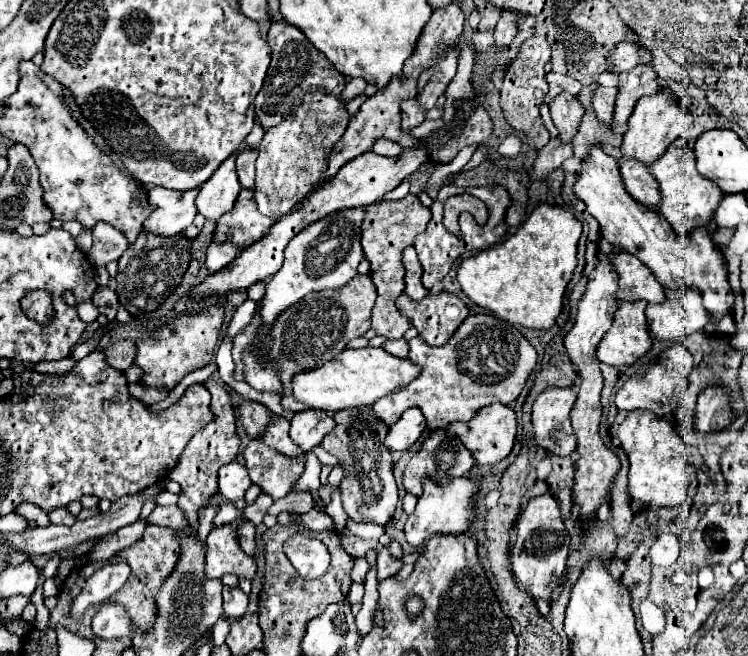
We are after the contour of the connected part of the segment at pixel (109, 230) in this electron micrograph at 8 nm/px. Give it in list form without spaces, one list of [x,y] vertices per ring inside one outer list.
[[[100,222],[92,228],[94,246],[88,252],[88,258],[94,266],[106,266],[112,260],[118,260],[124,252],[124,232],[116,230],[108,222]]]

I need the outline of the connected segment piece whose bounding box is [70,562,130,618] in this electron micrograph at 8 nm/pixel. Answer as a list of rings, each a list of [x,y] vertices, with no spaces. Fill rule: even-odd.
[[[110,562],[96,570],[84,584],[82,592],[74,598],[70,606],[72,618],[80,618],[90,606],[108,602],[128,580],[130,566],[126,562]]]

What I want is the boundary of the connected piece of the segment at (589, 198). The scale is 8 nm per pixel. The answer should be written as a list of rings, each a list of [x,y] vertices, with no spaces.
[[[592,146],[590,152],[588,152],[588,158],[584,160],[586,168],[578,174],[578,182],[574,184],[574,192],[576,196],[586,204],[586,210],[598,220],[600,224],[600,232],[602,236],[612,244],[616,246],[618,250],[626,250],[630,254],[634,254],[636,258],[640,258],[650,270],[652,274],[656,276],[656,280],[664,286],[664,288],[670,288],[670,290],[680,290],[680,288],[698,288],[704,296],[704,306],[706,310],[712,314],[712,316],[722,316],[726,314],[730,308],[732,308],[732,290],[728,286],[728,278],[726,278],[726,268],[724,268],[724,260],[722,260],[722,252],[718,250],[718,246],[712,242],[710,234],[706,228],[696,228],[688,240],[680,240],[678,234],[672,230],[672,226],[668,224],[668,220],[664,220],[664,216],[658,216],[656,210],[648,208],[648,206],[640,206],[624,188],[624,182],[622,182],[622,176],[620,176],[620,168],[618,168],[618,162],[604,154],[602,148],[596,148]]]

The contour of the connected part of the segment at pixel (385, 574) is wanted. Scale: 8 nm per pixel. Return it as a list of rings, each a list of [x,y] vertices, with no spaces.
[[[380,548],[380,550],[378,550],[378,568],[376,568],[376,572],[378,572],[376,578],[378,578],[378,582],[394,576],[400,568],[402,568],[402,560],[390,556],[388,548]]]

